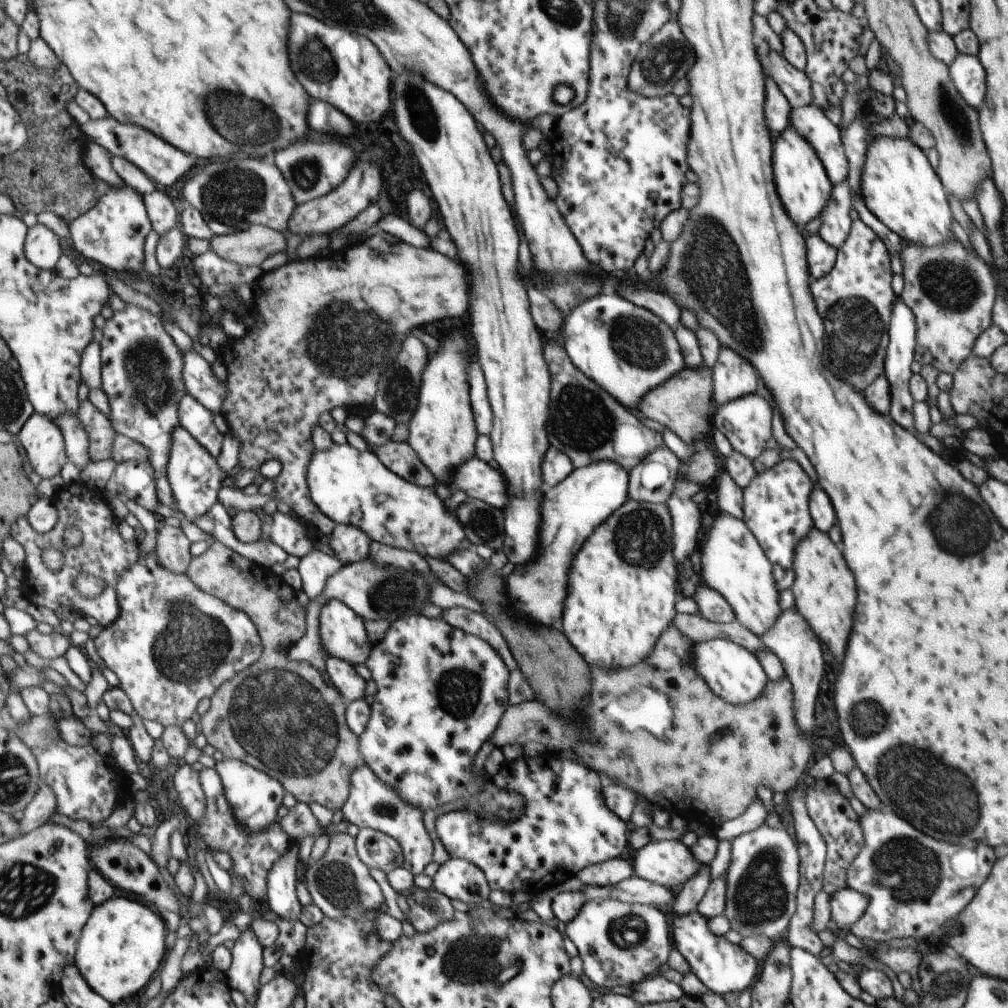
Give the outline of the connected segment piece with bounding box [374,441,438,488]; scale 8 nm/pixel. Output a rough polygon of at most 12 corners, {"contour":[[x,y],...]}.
{"contour":[[407,442],[374,450],[403,480],[425,488],[438,482]]}

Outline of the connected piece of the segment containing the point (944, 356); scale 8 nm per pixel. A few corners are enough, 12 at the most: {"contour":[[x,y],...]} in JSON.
{"contour":[[902,244],[917,362],[953,375],[992,326],[993,270]]}

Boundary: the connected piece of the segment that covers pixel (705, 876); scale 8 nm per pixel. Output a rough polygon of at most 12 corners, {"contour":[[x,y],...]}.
{"contour":[[706,865],[686,882],[670,908],[688,915],[697,909],[710,884]]}

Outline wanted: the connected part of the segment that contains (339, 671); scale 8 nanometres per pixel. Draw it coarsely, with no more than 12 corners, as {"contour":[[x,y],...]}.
{"contour":[[331,656],[333,684],[348,703],[364,698],[366,681],[354,665]]}

